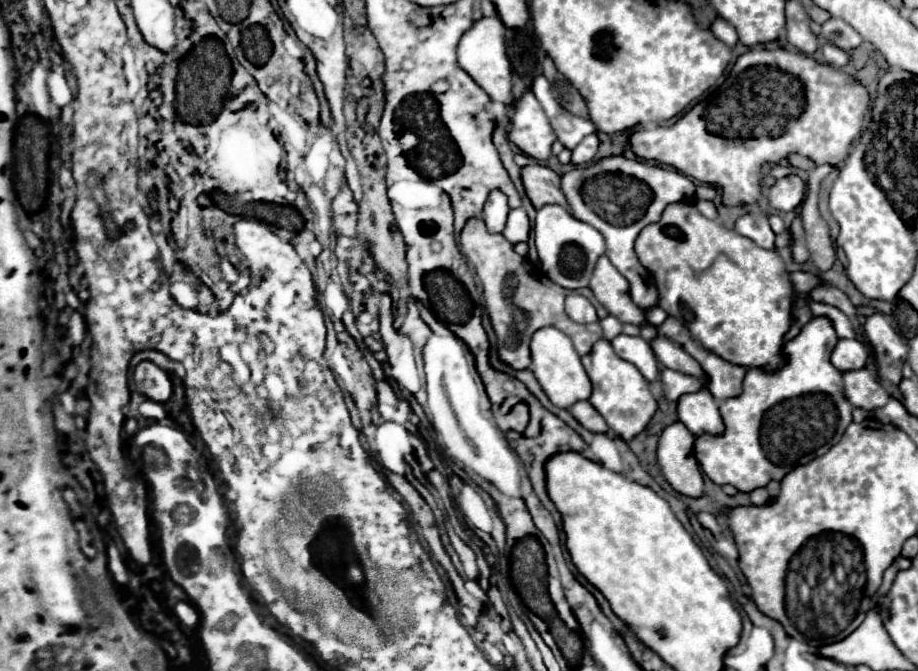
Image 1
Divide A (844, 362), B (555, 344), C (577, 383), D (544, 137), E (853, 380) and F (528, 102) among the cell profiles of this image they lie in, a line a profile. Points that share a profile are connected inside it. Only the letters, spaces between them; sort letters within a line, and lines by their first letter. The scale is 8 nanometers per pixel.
A
B C
D F
E

